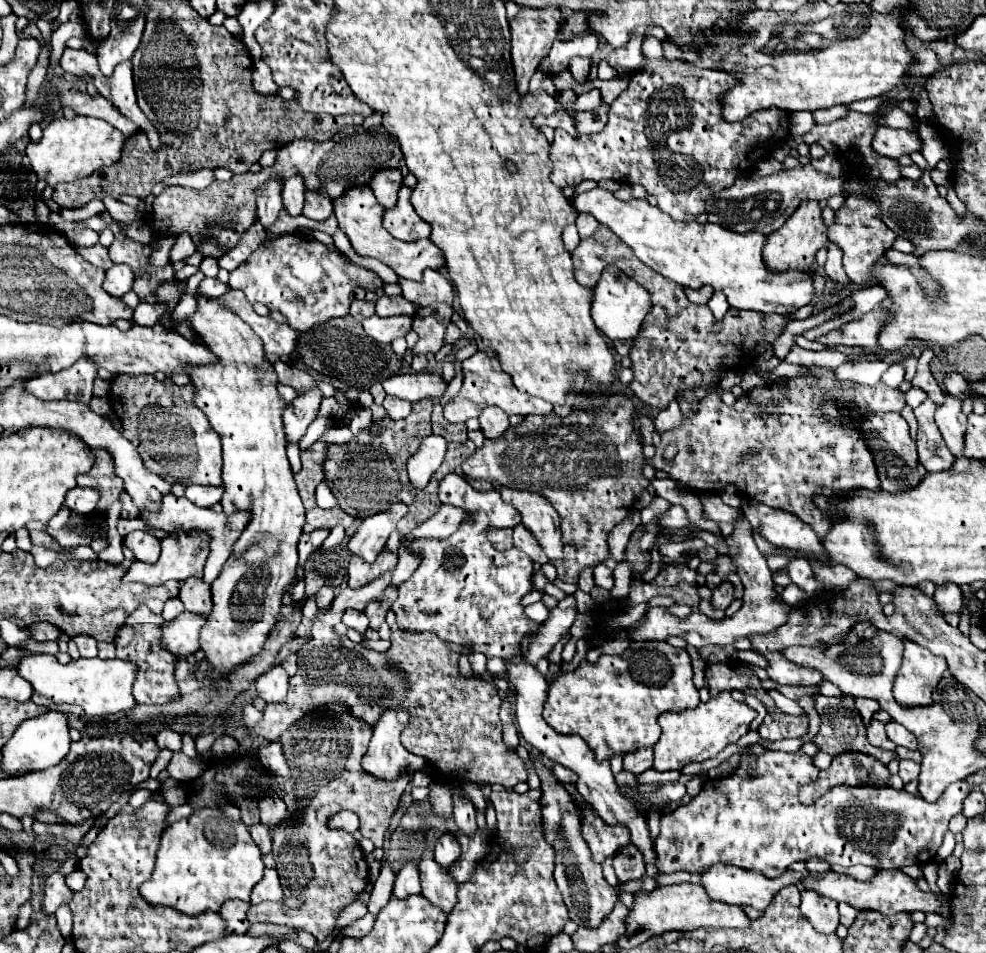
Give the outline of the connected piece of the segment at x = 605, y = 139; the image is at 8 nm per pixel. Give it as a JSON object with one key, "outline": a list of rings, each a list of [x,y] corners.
{"outline":[[[655,37],[643,39],[643,55],[647,57],[647,67],[631,77],[629,87],[611,103],[609,123],[601,133],[569,137],[563,129],[555,131],[555,141],[551,143],[551,181],[559,189],[579,185],[585,179],[601,181],[615,179],[623,185],[639,183],[649,195],[657,199],[657,207],[669,213],[673,219],[693,221],[699,213],[705,213],[705,201],[727,189],[737,179],[739,171],[751,171],[757,161],[767,157],[775,141],[787,135],[789,117],[781,109],[757,111],[743,122],[723,121],[719,109],[719,97],[735,83],[723,71],[699,69],[685,61],[667,61],[663,57],[661,43]]]}

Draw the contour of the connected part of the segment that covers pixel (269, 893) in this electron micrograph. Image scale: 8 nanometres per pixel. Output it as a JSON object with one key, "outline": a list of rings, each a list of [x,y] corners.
{"outline":[[[267,869],[265,877],[259,881],[259,885],[251,893],[251,905],[263,903],[263,901],[279,901],[279,897],[283,897],[283,889],[277,877],[277,871]]]}

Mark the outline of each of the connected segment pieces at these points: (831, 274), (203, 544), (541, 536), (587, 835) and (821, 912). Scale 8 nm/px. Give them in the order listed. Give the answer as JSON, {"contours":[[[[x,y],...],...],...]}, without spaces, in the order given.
{"contours":[[[[829,243],[827,245],[827,263],[823,267],[825,275],[835,281],[837,285],[851,285],[849,277],[843,273],[843,263],[841,263],[841,257],[843,257],[843,251],[835,245],[835,243]]],[[[173,531],[169,537],[165,537],[161,541],[161,559],[153,565],[135,561],[129,567],[129,573],[123,577],[123,583],[145,583],[145,585],[163,585],[169,579],[177,579],[177,581],[185,581],[187,577],[203,577],[203,567],[205,561],[209,557],[209,537],[207,535],[199,535],[199,537],[189,537],[185,533]]],[[[501,487],[499,493],[503,501],[511,503],[521,513],[523,525],[531,529],[531,533],[535,535],[535,539],[539,541],[547,557],[551,561],[563,557],[563,549],[561,549],[563,543],[561,543],[561,533],[559,533],[561,519],[555,507],[539,493],[517,491],[517,489],[507,489],[507,487]]],[[[593,807],[581,811],[581,835],[591,849],[591,857],[595,863],[603,863],[617,849],[631,843],[631,835],[627,825],[607,823],[603,821]]],[[[801,891],[801,913],[807,917],[807,921],[813,925],[819,933],[835,933],[839,925],[839,911],[837,901],[829,897],[821,897],[819,893]]]]}

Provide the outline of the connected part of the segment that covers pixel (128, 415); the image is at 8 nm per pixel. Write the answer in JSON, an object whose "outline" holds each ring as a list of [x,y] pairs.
{"outline":[[[119,375],[111,383],[111,403],[115,415],[123,425],[123,437],[131,441],[141,453],[141,459],[147,469],[159,473],[165,481],[179,485],[223,485],[221,479],[221,439],[211,429],[203,411],[193,405],[193,389],[191,385],[179,387],[171,379],[157,381],[153,375]]]}

